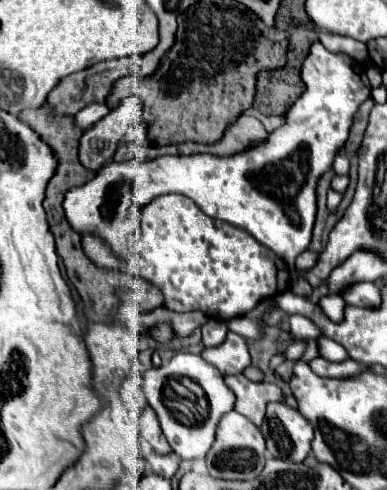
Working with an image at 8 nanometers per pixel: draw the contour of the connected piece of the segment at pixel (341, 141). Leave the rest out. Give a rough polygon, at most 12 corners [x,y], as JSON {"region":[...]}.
{"region":[[319,40],[305,94],[235,156],[105,164],[63,208],[119,258],[141,208],[179,192],[287,266],[315,186],[371,98]]}

